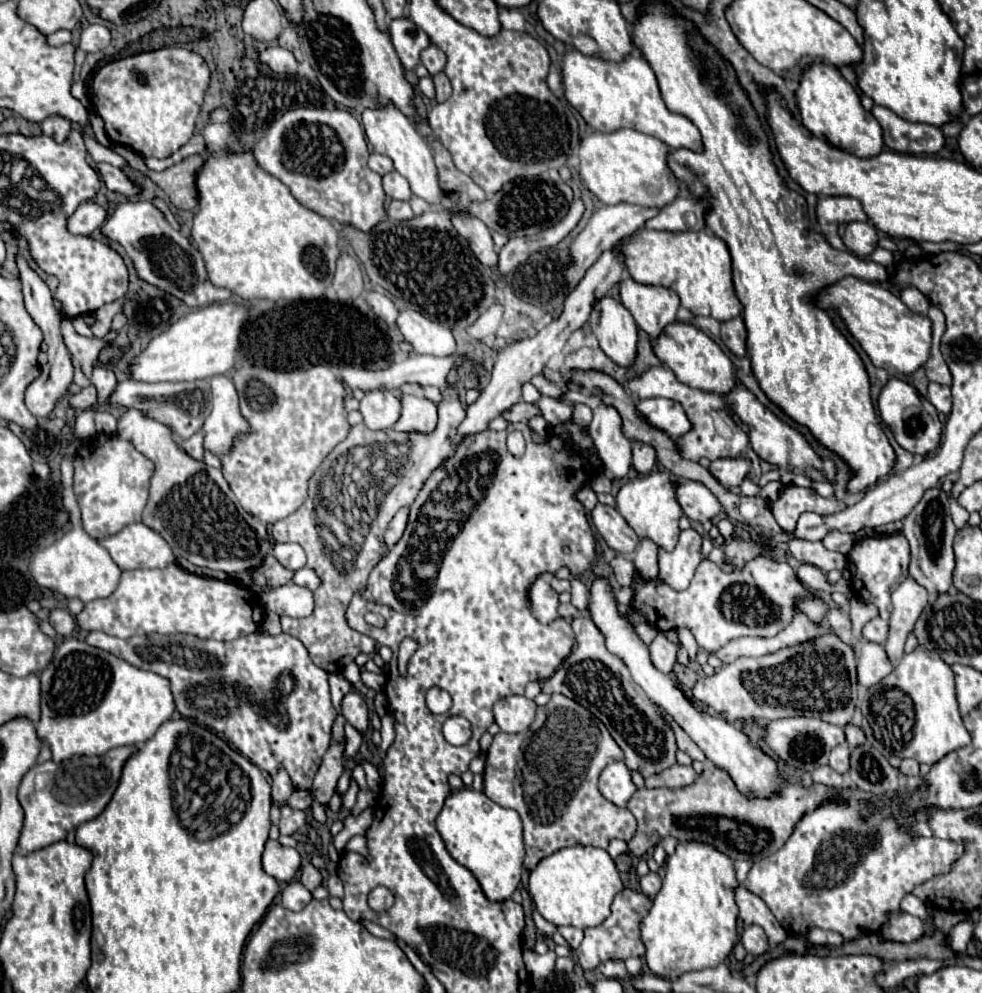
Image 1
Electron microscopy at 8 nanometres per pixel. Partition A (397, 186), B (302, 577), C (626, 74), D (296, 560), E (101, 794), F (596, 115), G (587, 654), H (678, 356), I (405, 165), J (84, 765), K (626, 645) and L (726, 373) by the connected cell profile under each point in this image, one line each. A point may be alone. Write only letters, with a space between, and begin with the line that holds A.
A
B
C F
D
E J
G
H L
I
K

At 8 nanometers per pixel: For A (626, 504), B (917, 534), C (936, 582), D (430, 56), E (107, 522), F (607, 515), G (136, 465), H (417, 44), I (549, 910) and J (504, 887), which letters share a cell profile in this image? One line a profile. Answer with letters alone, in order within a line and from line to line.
A
B C
D
E G
F
H
I
J

